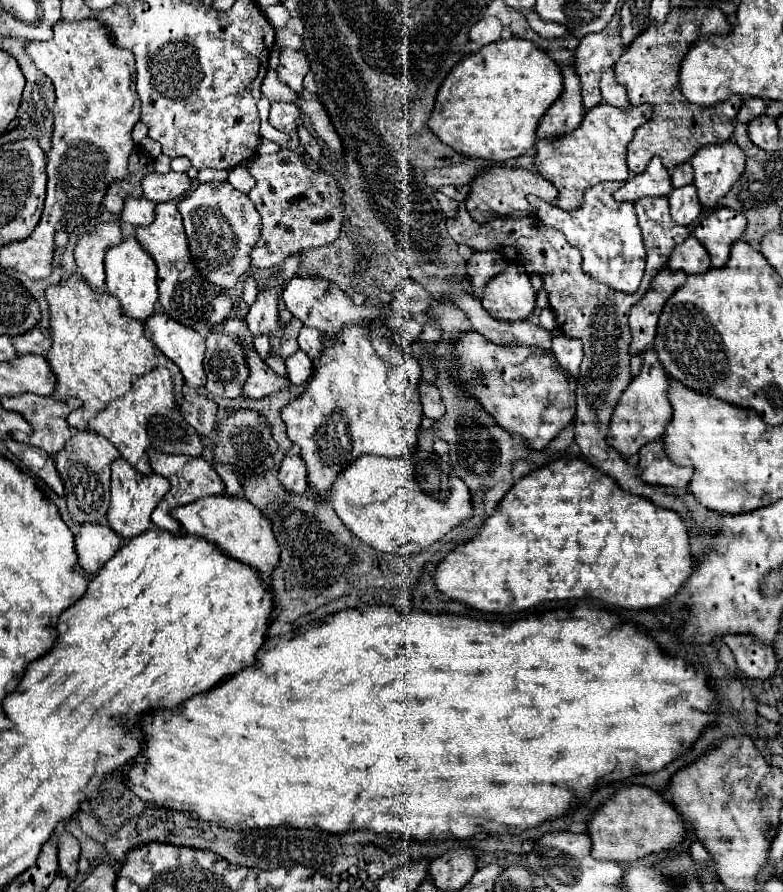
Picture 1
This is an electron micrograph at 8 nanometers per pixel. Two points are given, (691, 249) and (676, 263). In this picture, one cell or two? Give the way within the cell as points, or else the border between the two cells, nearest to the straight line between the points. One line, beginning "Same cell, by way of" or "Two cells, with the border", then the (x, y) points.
Same cell, by way of (677, 255)

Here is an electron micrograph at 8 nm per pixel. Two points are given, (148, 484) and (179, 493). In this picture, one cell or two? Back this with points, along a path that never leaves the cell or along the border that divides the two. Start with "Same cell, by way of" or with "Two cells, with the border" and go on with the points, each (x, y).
Two cells, with the border (153, 473), (162, 475), (170, 483), (169, 492), (151, 515), (155, 527)

